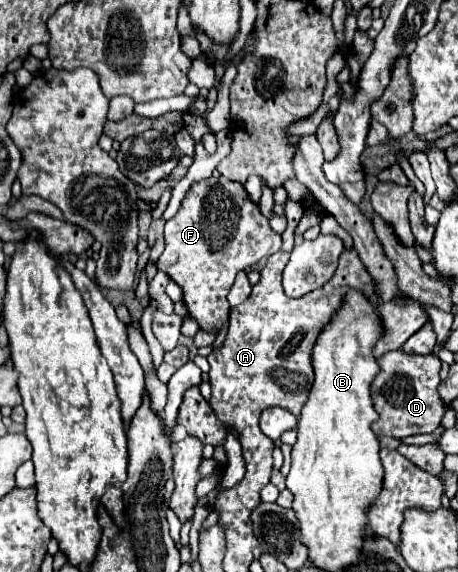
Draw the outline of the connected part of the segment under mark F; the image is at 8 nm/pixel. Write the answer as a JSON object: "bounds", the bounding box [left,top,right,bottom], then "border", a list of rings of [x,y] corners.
{"bounds":[157,177,281,331],"border":[[[209,177],[191,185],[177,215],[165,223],[165,251],[157,267],[183,289],[187,311],[199,327],[219,331],[229,315],[227,293],[237,273],[279,249],[281,235],[269,227],[269,221],[249,199],[243,185],[225,177]]]}

